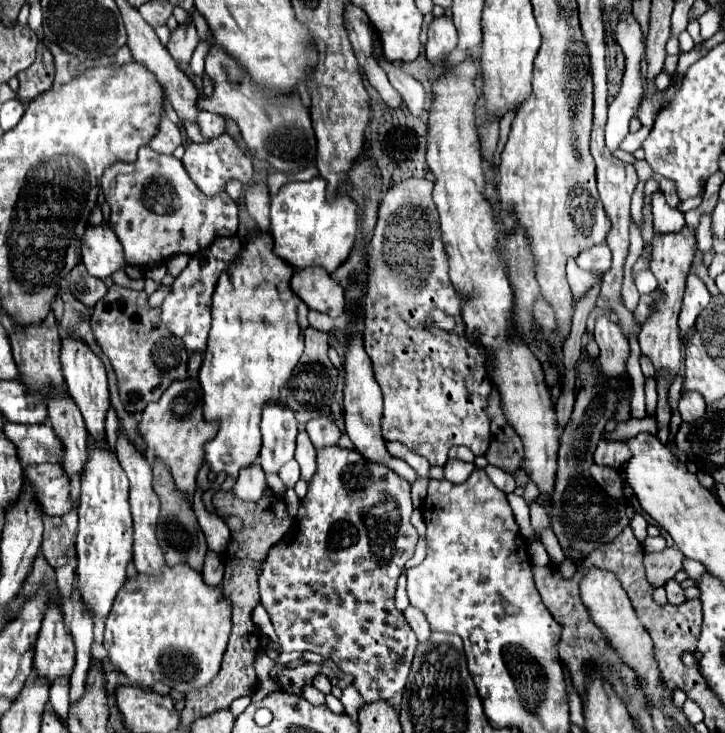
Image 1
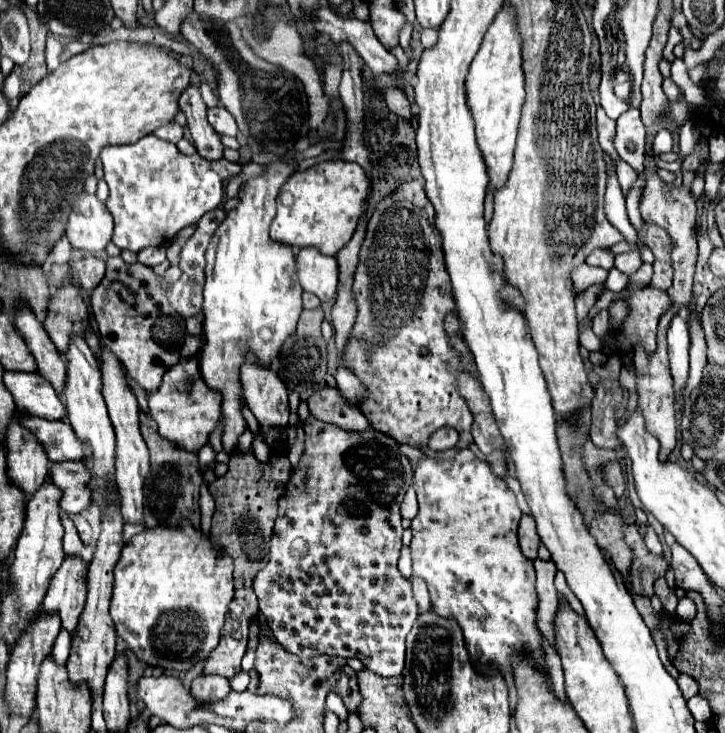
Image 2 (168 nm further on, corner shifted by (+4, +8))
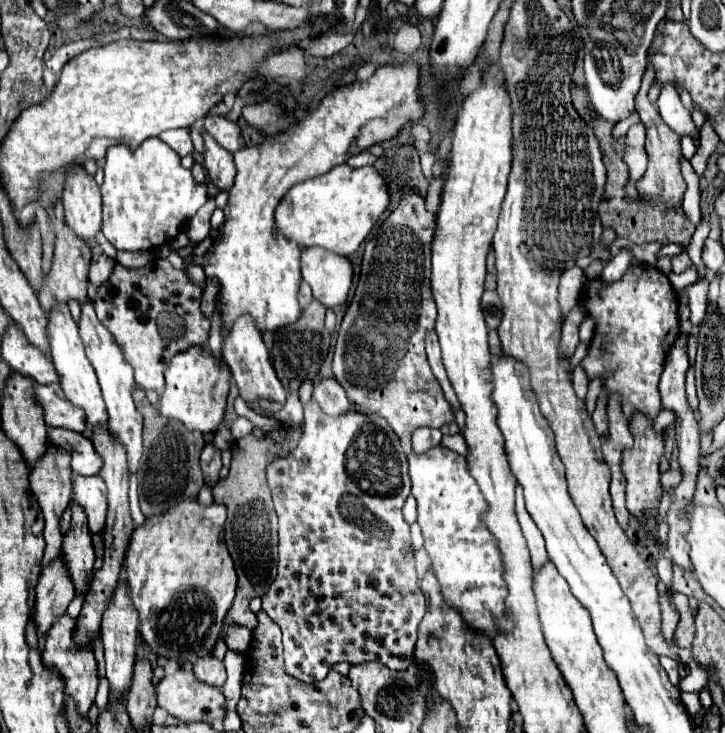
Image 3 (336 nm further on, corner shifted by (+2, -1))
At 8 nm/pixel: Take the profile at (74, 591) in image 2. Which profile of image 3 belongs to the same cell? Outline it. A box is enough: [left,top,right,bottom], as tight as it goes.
[62,499,94,593]

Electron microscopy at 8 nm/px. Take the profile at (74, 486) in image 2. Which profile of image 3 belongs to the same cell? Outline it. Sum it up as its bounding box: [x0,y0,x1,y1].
[74,477,106,533]

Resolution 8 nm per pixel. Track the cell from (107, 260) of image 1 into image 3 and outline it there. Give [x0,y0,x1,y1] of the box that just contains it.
[62,167,102,239]

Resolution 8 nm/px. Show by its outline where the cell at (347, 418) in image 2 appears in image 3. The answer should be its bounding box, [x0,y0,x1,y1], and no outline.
[312,377,350,417]

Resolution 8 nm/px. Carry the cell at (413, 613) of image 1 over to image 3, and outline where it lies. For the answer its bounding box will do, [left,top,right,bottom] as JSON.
[414,547,430,579]

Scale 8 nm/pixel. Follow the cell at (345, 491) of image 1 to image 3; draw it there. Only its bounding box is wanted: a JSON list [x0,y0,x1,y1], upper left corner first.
[262,399,426,683]

